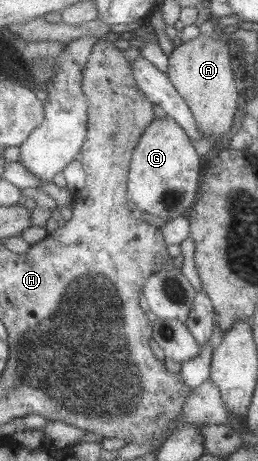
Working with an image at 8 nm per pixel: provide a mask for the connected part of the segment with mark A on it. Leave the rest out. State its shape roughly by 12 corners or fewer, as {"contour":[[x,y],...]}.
{"contour":[[199,35],[170,54],[168,75],[204,137],[237,112],[229,44]]}

